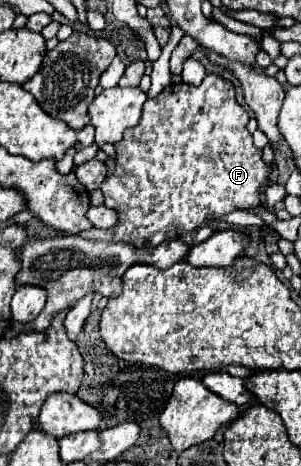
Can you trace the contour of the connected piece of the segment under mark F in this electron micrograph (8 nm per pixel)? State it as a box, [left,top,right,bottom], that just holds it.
[80,73,276,247]

